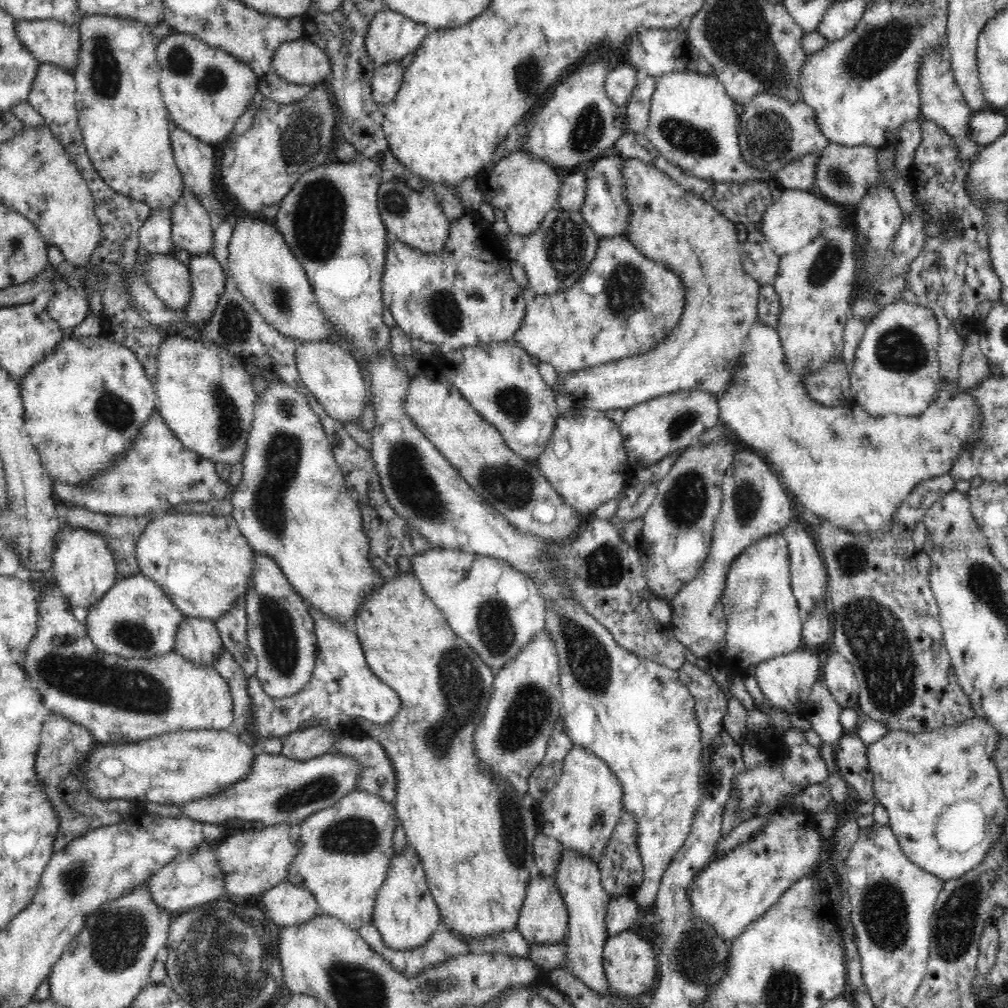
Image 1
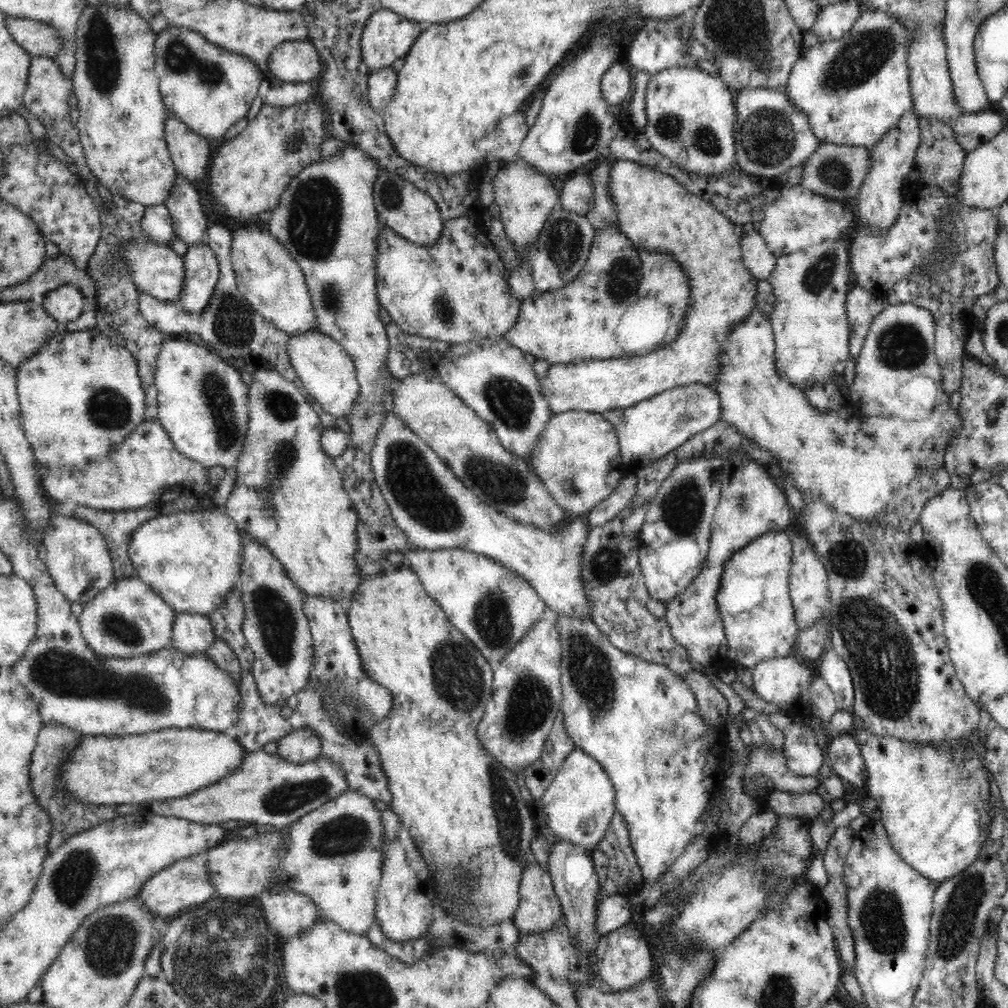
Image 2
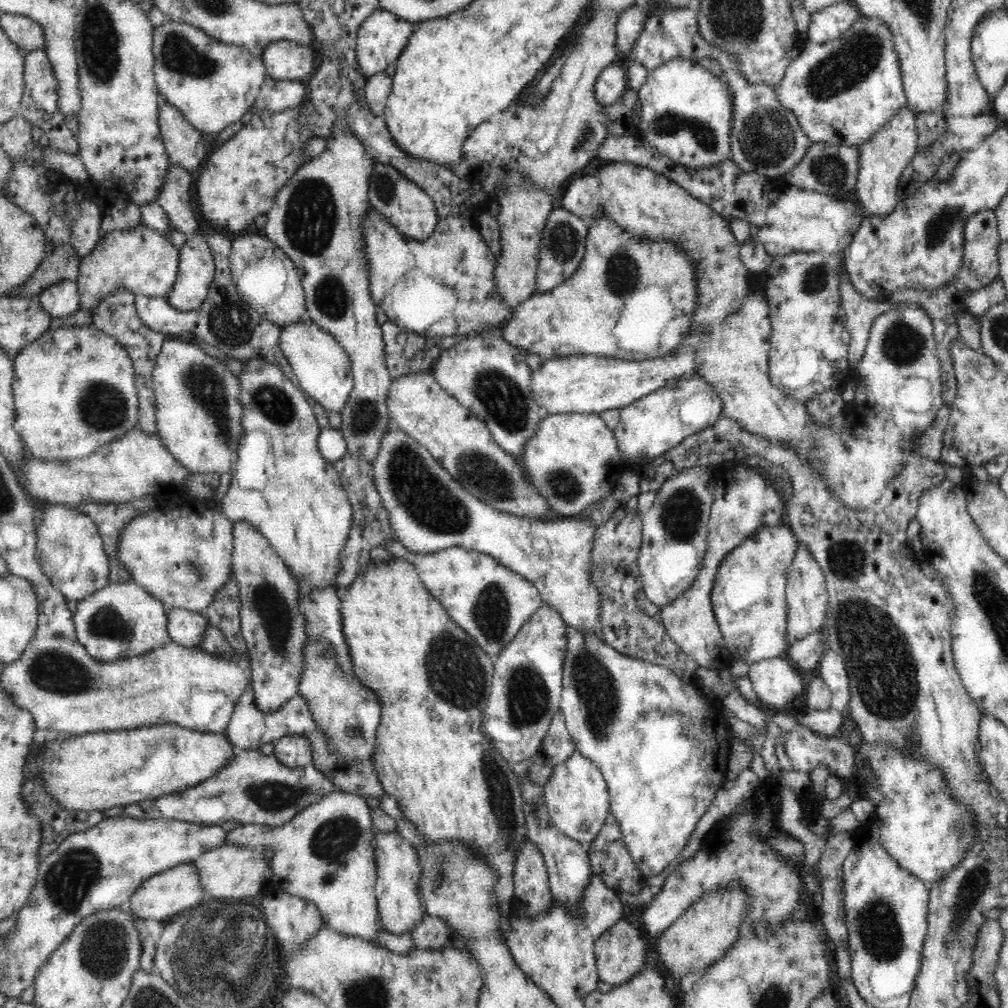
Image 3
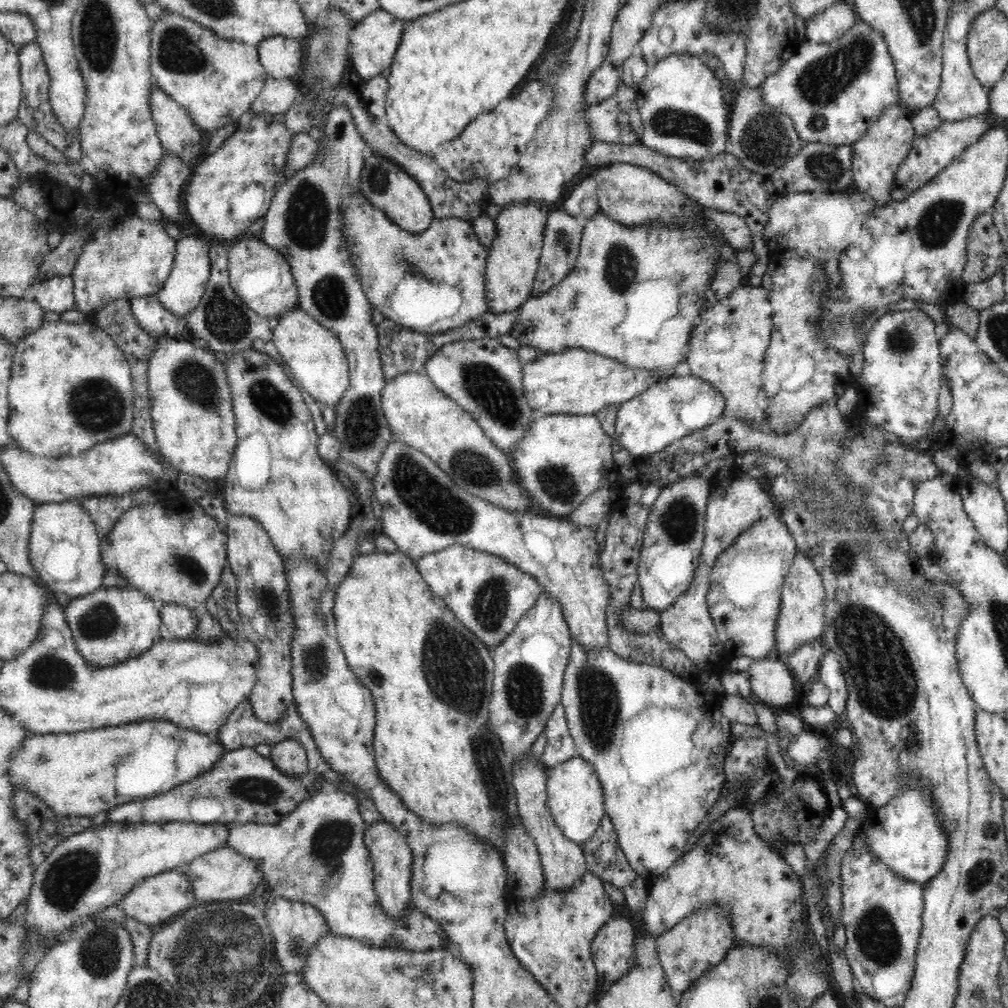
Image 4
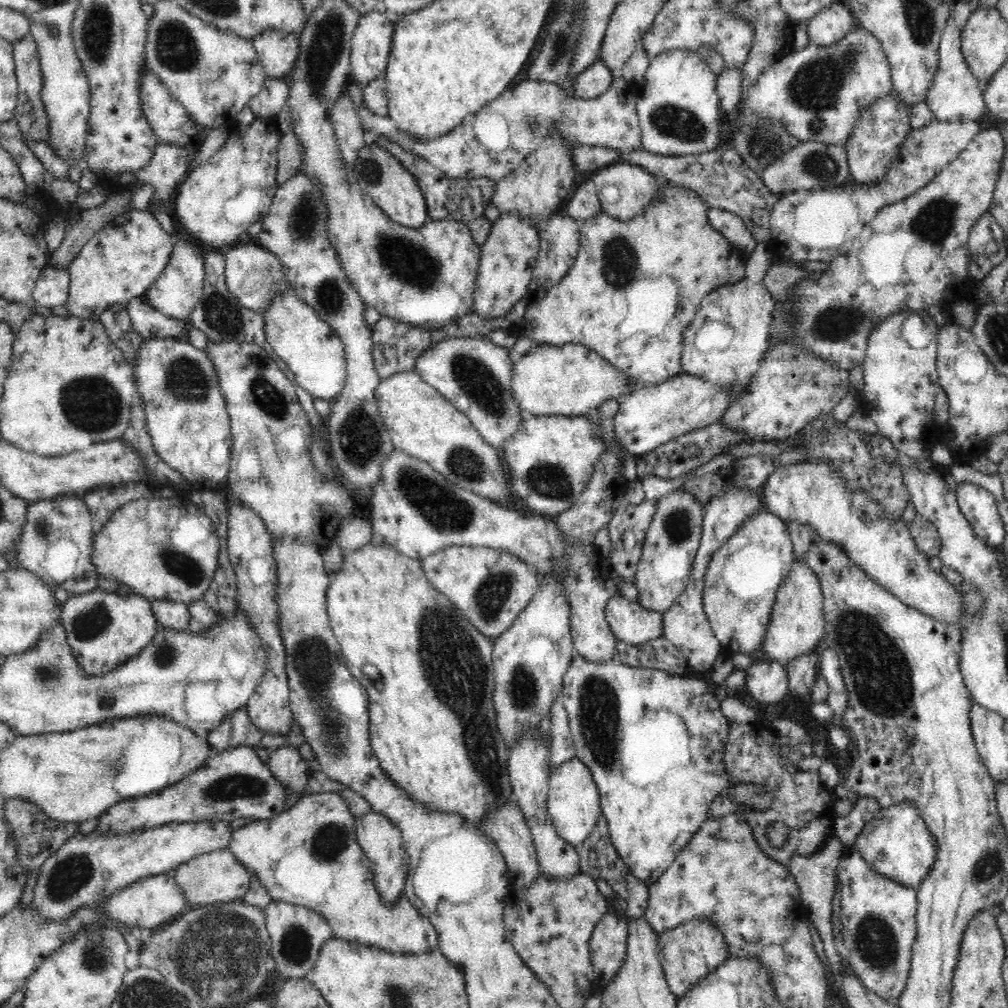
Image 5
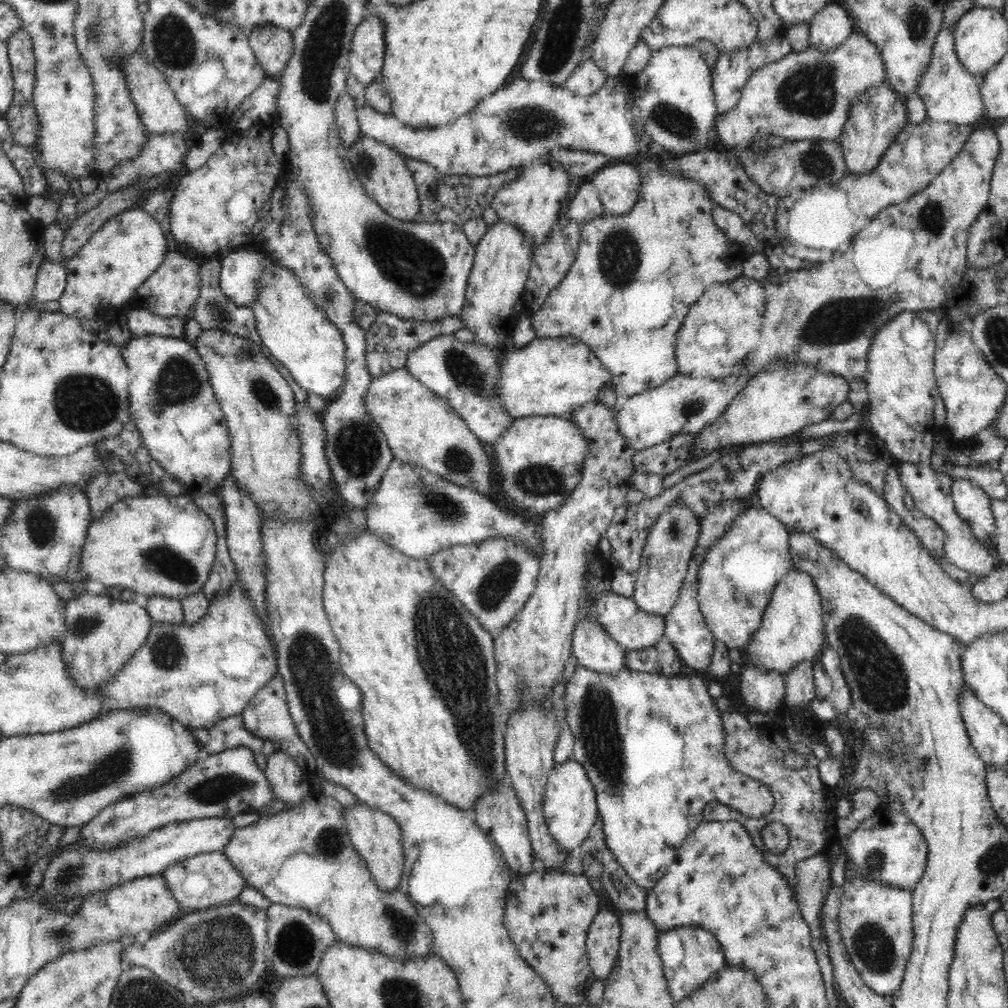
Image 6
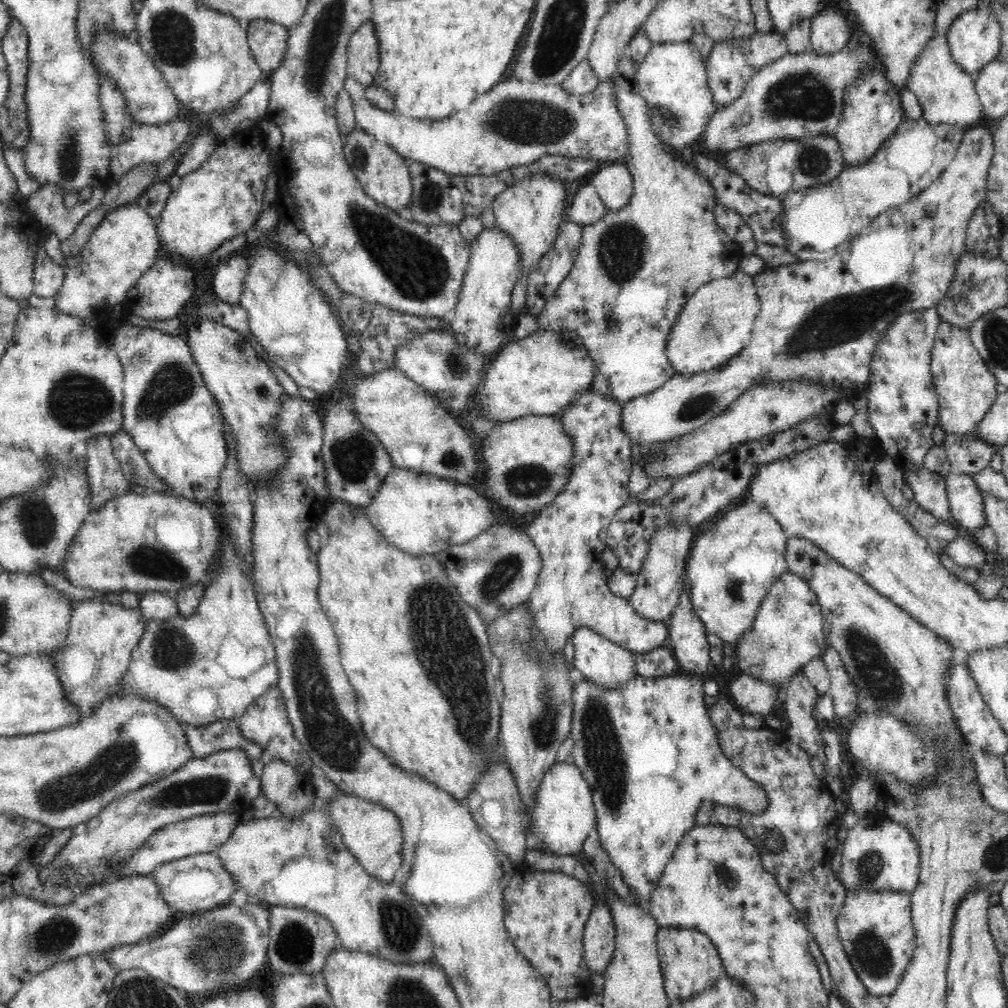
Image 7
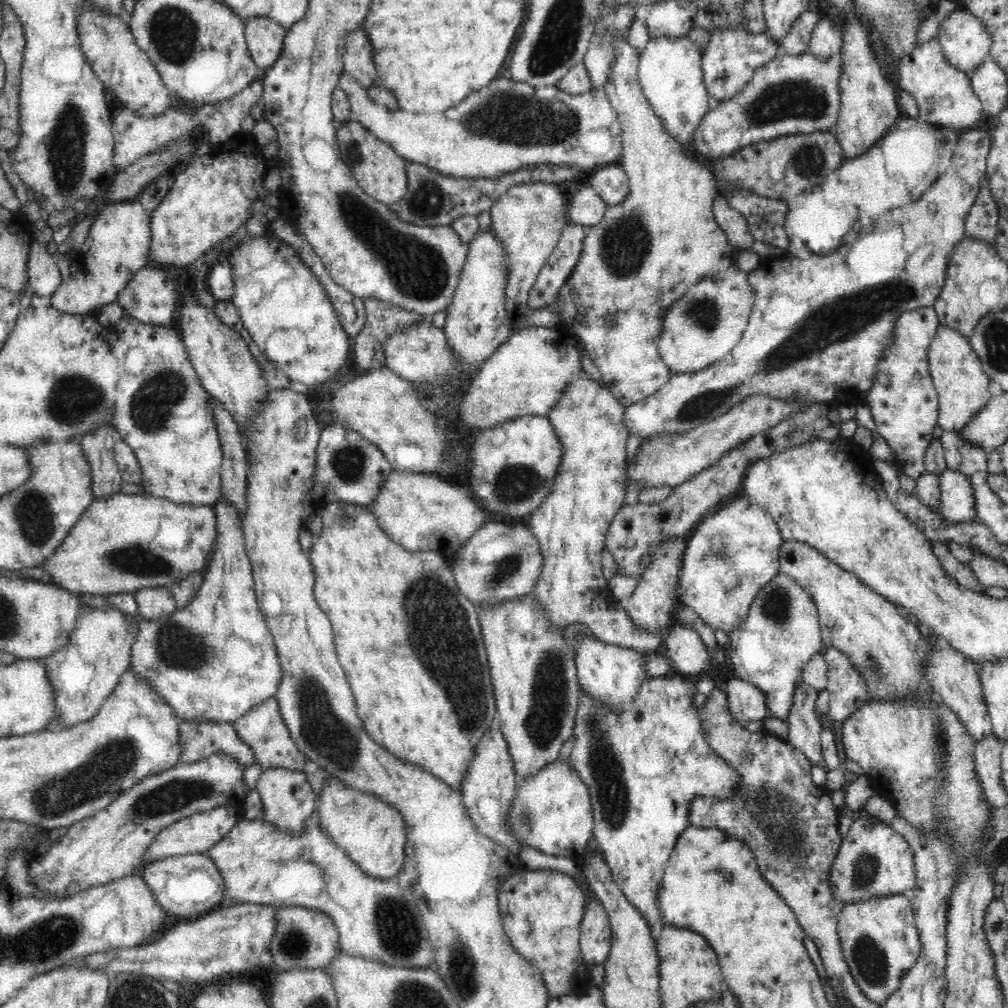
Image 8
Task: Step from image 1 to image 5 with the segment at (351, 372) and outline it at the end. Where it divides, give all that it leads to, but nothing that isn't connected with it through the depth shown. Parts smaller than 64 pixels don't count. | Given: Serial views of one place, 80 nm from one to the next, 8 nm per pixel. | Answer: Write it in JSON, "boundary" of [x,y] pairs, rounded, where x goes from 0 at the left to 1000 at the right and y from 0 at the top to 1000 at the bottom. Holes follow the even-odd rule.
{"boundary":[[[290,284],[283,291],[273,294],[261,310],[261,316],[265,338],[275,351],[276,358],[285,361],[295,385],[329,401],[344,376],[342,343],[334,329],[302,301],[302,297],[298,297]]]}

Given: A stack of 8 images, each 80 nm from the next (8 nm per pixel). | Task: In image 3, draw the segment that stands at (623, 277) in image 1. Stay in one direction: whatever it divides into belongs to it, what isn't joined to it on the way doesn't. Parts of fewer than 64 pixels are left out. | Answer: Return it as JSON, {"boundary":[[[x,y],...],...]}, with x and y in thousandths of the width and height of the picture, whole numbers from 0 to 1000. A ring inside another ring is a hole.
{"boundary":[[[591,213],[585,220],[580,251],[573,266],[552,286],[538,292],[531,290],[513,303],[498,334],[508,343],[533,351],[540,357],[558,352],[591,352],[625,357],[623,349],[613,345],[613,335],[608,327],[625,292],[643,282],[659,285],[669,304],[669,317],[655,331],[651,354],[669,349],[685,329],[692,296],[690,265],[683,251],[671,245],[671,241],[632,236],[616,227],[611,219]]]}

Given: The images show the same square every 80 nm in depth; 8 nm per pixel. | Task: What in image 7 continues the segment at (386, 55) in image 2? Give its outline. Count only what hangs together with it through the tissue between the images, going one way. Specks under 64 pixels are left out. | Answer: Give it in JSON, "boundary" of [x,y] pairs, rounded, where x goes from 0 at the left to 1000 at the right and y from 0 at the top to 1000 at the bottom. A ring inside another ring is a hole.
{"boundary":[[[363,21],[349,33],[344,46],[344,73],[357,83],[370,83],[377,63],[376,42],[369,21]]]}

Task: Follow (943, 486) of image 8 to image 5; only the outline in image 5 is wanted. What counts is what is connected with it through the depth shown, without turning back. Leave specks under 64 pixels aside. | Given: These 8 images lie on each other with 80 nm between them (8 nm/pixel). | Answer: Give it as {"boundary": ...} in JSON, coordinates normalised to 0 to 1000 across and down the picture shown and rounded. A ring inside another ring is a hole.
{"boundary":[[[962,478],[951,479],[947,487],[952,506],[969,532],[979,541],[992,542],[998,527],[987,492]]]}

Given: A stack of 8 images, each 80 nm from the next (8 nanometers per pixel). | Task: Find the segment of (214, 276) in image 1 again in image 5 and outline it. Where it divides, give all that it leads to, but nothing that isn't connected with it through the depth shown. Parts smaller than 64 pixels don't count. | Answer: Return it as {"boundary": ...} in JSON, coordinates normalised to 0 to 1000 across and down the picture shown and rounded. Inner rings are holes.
{"boundary":[[[174,237],[168,261],[144,290],[145,298],[165,313],[186,317],[201,291],[203,250],[200,243],[194,240],[188,241],[186,238]]]}

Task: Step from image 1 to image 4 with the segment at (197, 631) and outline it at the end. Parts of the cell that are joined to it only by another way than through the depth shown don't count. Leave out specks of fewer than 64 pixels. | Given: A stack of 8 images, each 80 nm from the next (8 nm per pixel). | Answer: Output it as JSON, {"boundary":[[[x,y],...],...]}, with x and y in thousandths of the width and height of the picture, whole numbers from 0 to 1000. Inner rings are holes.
{"boundary":[[[160,599],[159,610],[166,631],[175,635],[192,634],[197,613],[191,605],[173,599]]]}

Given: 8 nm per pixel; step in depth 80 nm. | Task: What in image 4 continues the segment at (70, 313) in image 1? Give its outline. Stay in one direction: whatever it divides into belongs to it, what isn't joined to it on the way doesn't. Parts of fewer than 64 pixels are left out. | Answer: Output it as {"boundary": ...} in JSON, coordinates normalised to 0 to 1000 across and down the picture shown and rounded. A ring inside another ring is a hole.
{"boundary":[[[52,273],[36,279],[34,298],[47,310],[62,312],[74,301],[72,276],[67,273]]]}

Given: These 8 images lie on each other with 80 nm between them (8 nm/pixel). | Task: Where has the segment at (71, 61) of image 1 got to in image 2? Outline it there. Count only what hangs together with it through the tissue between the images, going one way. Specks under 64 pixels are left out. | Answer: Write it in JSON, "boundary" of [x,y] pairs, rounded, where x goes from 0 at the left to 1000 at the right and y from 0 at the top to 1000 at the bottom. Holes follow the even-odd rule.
{"boundary":[[[5,16],[8,32],[30,56],[46,56],[53,60],[63,47],[63,40],[51,26],[37,20]]]}

